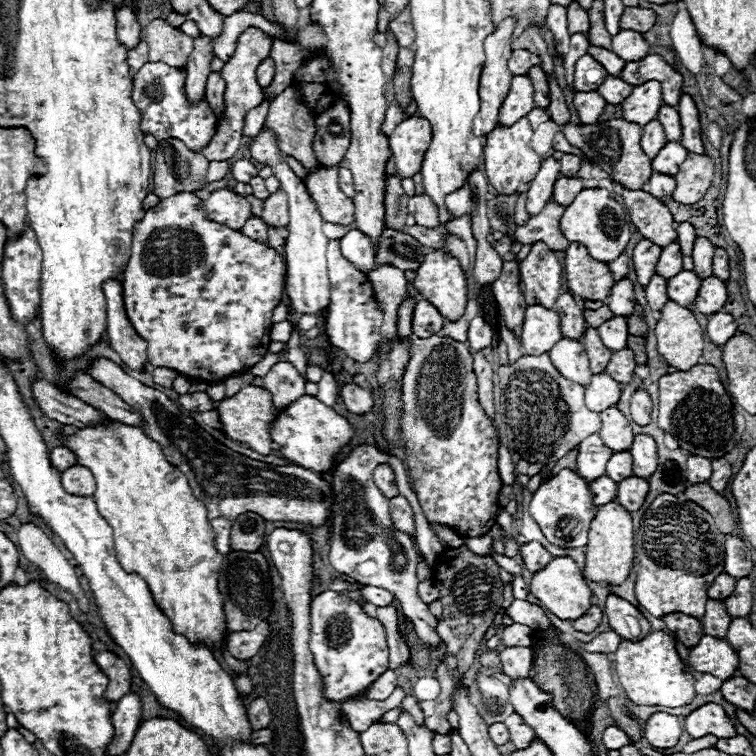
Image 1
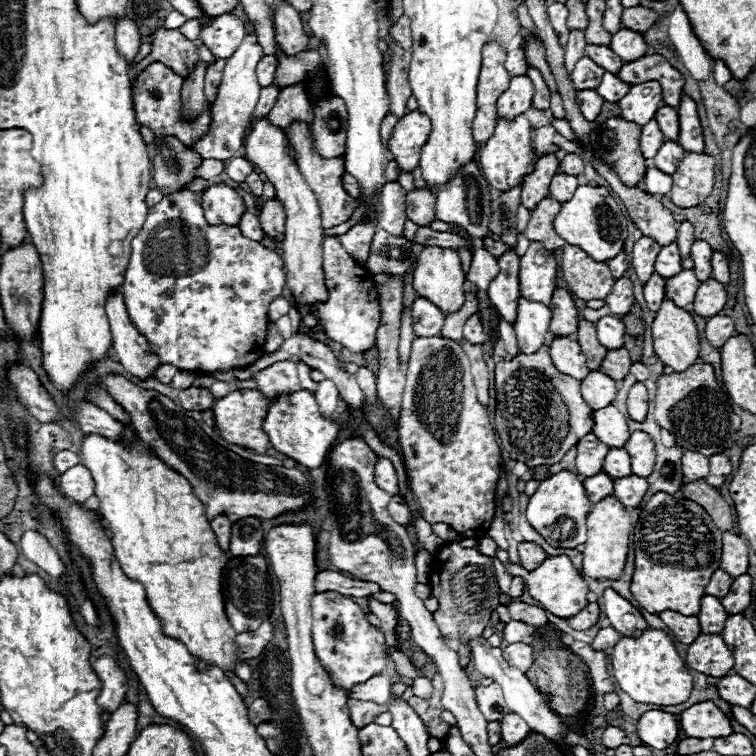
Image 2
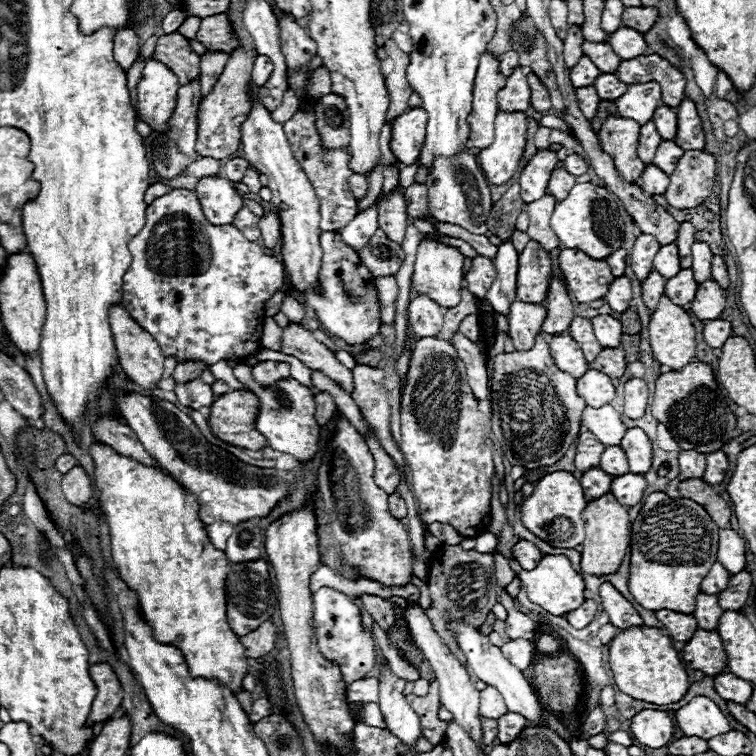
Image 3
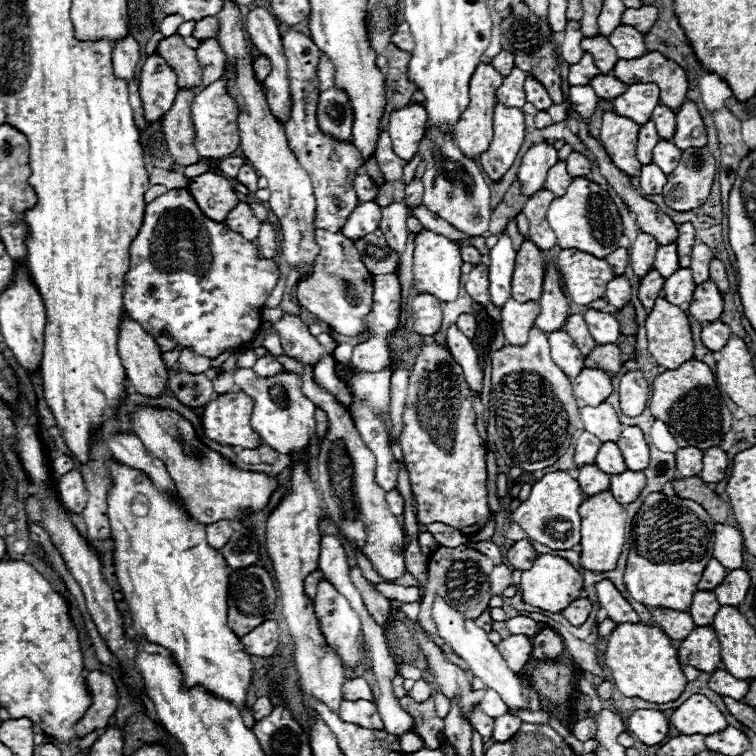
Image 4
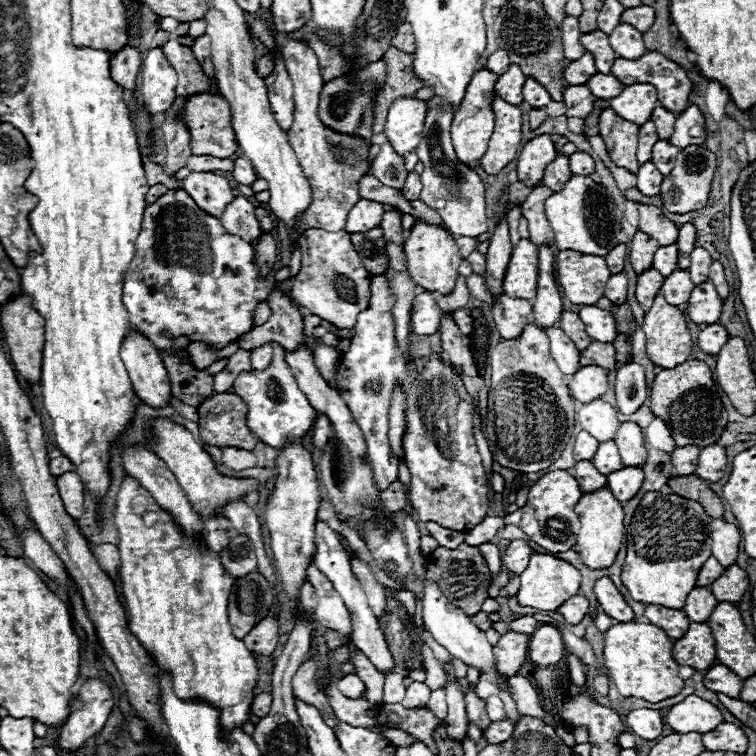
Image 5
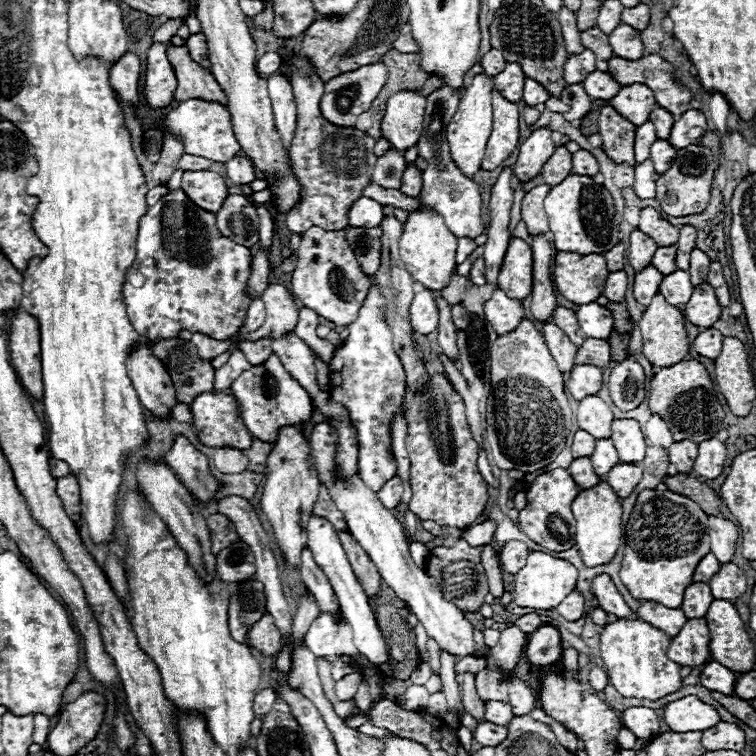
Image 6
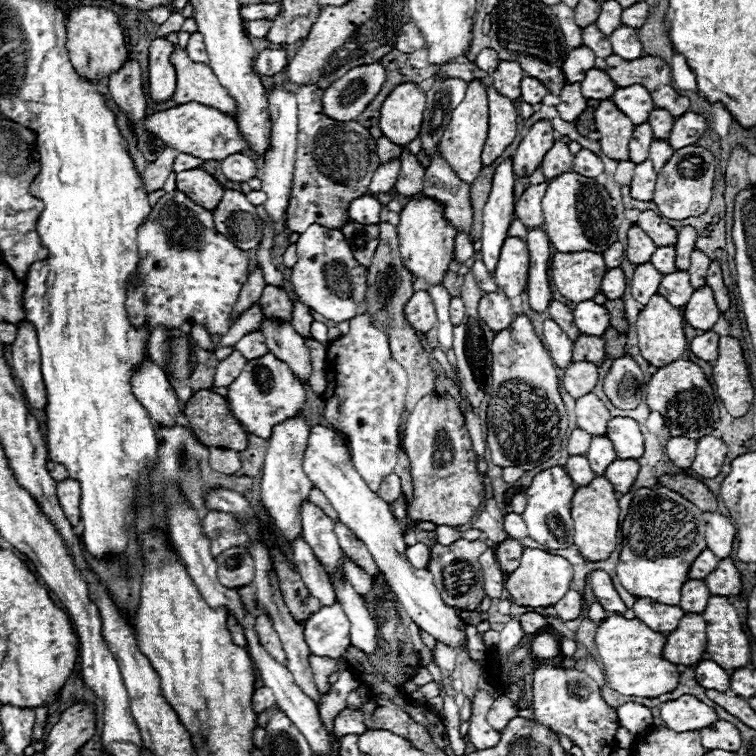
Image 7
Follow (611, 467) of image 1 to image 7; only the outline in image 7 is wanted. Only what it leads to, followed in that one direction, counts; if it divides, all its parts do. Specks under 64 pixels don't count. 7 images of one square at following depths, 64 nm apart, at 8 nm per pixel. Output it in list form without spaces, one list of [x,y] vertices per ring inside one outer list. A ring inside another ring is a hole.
[[[592,436],[592,444],[586,456],[588,456],[588,462],[592,464],[592,470],[596,474],[604,474],[606,466],[616,460],[616,450],[606,436]]]

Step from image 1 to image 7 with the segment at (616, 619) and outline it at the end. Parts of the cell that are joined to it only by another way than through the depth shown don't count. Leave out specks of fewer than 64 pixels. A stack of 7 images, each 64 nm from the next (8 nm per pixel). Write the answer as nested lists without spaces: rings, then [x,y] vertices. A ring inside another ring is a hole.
[[[594,570],[590,574],[590,586],[592,586],[592,592],[596,596],[596,600],[602,604],[602,608],[606,612],[624,612],[626,606],[624,602],[620,600],[618,592],[614,590],[614,584],[610,580],[610,576],[604,572],[604,570]]]

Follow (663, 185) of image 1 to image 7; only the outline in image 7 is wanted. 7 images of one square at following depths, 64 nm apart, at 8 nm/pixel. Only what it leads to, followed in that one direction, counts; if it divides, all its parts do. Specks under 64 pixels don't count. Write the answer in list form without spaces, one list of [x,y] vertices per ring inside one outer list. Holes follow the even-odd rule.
[[[646,160],[646,162],[636,164],[634,178],[632,178],[632,184],[630,184],[632,198],[642,200],[642,202],[650,202],[654,186],[656,186],[656,172],[652,168],[652,162]]]

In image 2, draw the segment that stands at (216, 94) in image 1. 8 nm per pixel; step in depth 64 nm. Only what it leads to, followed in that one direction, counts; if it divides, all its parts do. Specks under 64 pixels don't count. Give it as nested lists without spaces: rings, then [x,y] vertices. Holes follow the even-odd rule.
[[[218,58],[214,64],[208,64],[208,66],[206,66],[206,76],[204,76],[204,94],[206,94],[206,100],[208,100],[208,102],[212,102],[212,100],[216,98],[218,84],[220,84],[222,70],[224,70],[224,64],[226,64],[226,58]]]

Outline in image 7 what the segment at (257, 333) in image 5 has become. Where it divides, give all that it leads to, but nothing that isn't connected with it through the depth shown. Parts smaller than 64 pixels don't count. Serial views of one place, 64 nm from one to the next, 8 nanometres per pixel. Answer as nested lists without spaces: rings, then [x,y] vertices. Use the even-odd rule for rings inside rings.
[[[266,284],[264,292],[262,292],[260,300],[258,300],[258,304],[262,306],[262,310],[264,310],[266,316],[274,316],[274,318],[282,318],[282,320],[290,322],[292,300],[290,300],[290,296],[282,288]]]

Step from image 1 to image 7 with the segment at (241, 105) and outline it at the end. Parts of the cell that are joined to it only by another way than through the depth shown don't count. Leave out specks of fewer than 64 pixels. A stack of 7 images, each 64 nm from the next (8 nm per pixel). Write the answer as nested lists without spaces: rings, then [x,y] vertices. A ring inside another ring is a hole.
[[[188,102],[164,112],[156,112],[152,116],[146,116],[144,130],[160,138],[166,146],[176,148],[178,152],[196,156],[200,160],[224,160],[230,154],[236,154],[240,150],[248,148],[248,142],[240,134],[236,122],[208,106],[202,106],[198,102]]]

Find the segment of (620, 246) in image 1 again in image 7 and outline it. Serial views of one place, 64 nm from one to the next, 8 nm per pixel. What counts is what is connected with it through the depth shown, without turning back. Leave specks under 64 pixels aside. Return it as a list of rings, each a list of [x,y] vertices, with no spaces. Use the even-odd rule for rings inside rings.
[[[562,172],[560,176],[552,178],[542,198],[542,212],[544,232],[558,252],[590,250],[602,254],[612,242],[618,240],[616,212],[610,194],[594,178],[586,178],[576,172]]]

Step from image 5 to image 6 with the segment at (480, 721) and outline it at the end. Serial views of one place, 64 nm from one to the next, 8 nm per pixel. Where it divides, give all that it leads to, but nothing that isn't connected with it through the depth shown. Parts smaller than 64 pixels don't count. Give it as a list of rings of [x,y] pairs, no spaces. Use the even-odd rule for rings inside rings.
[[[464,672],[464,678],[462,678],[462,702],[464,702],[464,708],[476,718],[476,720],[484,720],[484,708],[478,708],[480,698],[476,694],[476,688],[474,688],[474,674],[472,672]]]

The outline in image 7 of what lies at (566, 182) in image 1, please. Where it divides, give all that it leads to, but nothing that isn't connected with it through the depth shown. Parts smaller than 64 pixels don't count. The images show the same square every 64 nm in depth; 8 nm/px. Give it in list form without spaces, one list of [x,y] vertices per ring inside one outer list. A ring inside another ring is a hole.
[[[554,140],[554,146],[546,152],[540,168],[546,176],[546,180],[552,180],[554,176],[568,172],[572,168],[572,160],[574,160],[574,154],[568,150],[568,144]]]

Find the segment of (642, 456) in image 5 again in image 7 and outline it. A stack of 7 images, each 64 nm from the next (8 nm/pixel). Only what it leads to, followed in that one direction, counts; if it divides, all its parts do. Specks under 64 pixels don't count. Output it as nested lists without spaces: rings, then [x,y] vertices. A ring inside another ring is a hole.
[[[614,416],[608,422],[606,436],[612,440],[618,458],[634,458],[638,460],[644,454],[644,436],[640,426],[632,418]]]

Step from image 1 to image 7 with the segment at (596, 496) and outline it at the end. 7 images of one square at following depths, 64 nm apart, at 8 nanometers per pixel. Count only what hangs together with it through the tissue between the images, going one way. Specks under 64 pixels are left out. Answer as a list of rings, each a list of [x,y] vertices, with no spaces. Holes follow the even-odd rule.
[[[570,456],[564,470],[568,472],[568,476],[572,476],[572,480],[576,480],[576,486],[584,486],[594,478],[586,456]]]

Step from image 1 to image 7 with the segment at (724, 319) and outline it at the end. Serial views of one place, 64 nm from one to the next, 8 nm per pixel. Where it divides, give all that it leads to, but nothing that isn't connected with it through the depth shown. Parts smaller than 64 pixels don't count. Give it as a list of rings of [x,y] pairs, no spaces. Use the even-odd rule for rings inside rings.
[[[708,330],[708,332],[704,332],[704,334],[700,334],[700,336],[696,336],[696,338],[692,340],[690,352],[692,352],[696,358],[704,360],[704,362],[714,362],[716,356],[718,356],[718,338],[720,338],[720,336],[718,336],[716,332]]]

